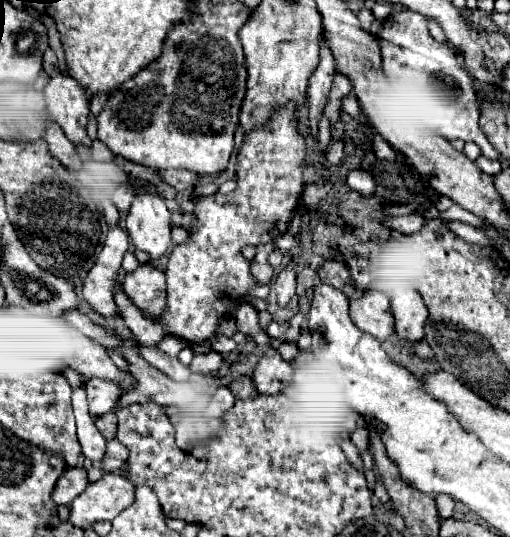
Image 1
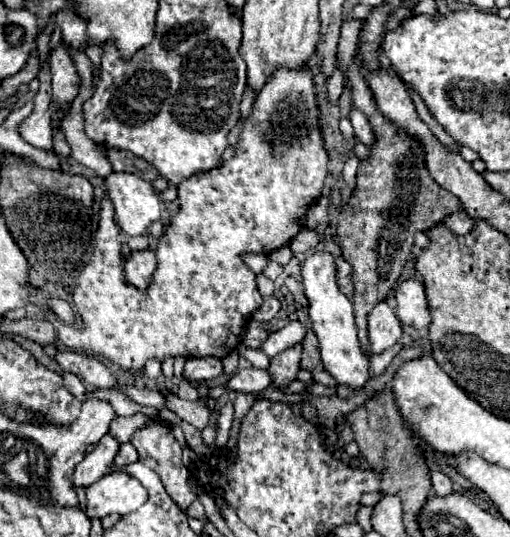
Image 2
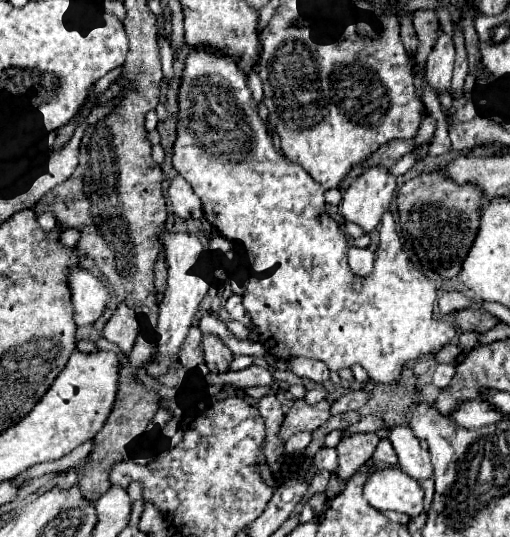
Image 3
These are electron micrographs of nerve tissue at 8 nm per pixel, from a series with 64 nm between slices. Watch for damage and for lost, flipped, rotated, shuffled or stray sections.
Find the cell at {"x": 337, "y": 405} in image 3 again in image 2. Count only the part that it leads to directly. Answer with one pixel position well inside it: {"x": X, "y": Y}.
{"x": 149, "y": 398}

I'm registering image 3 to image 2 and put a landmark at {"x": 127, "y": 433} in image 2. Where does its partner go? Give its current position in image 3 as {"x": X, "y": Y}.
{"x": 386, "y": 431}

